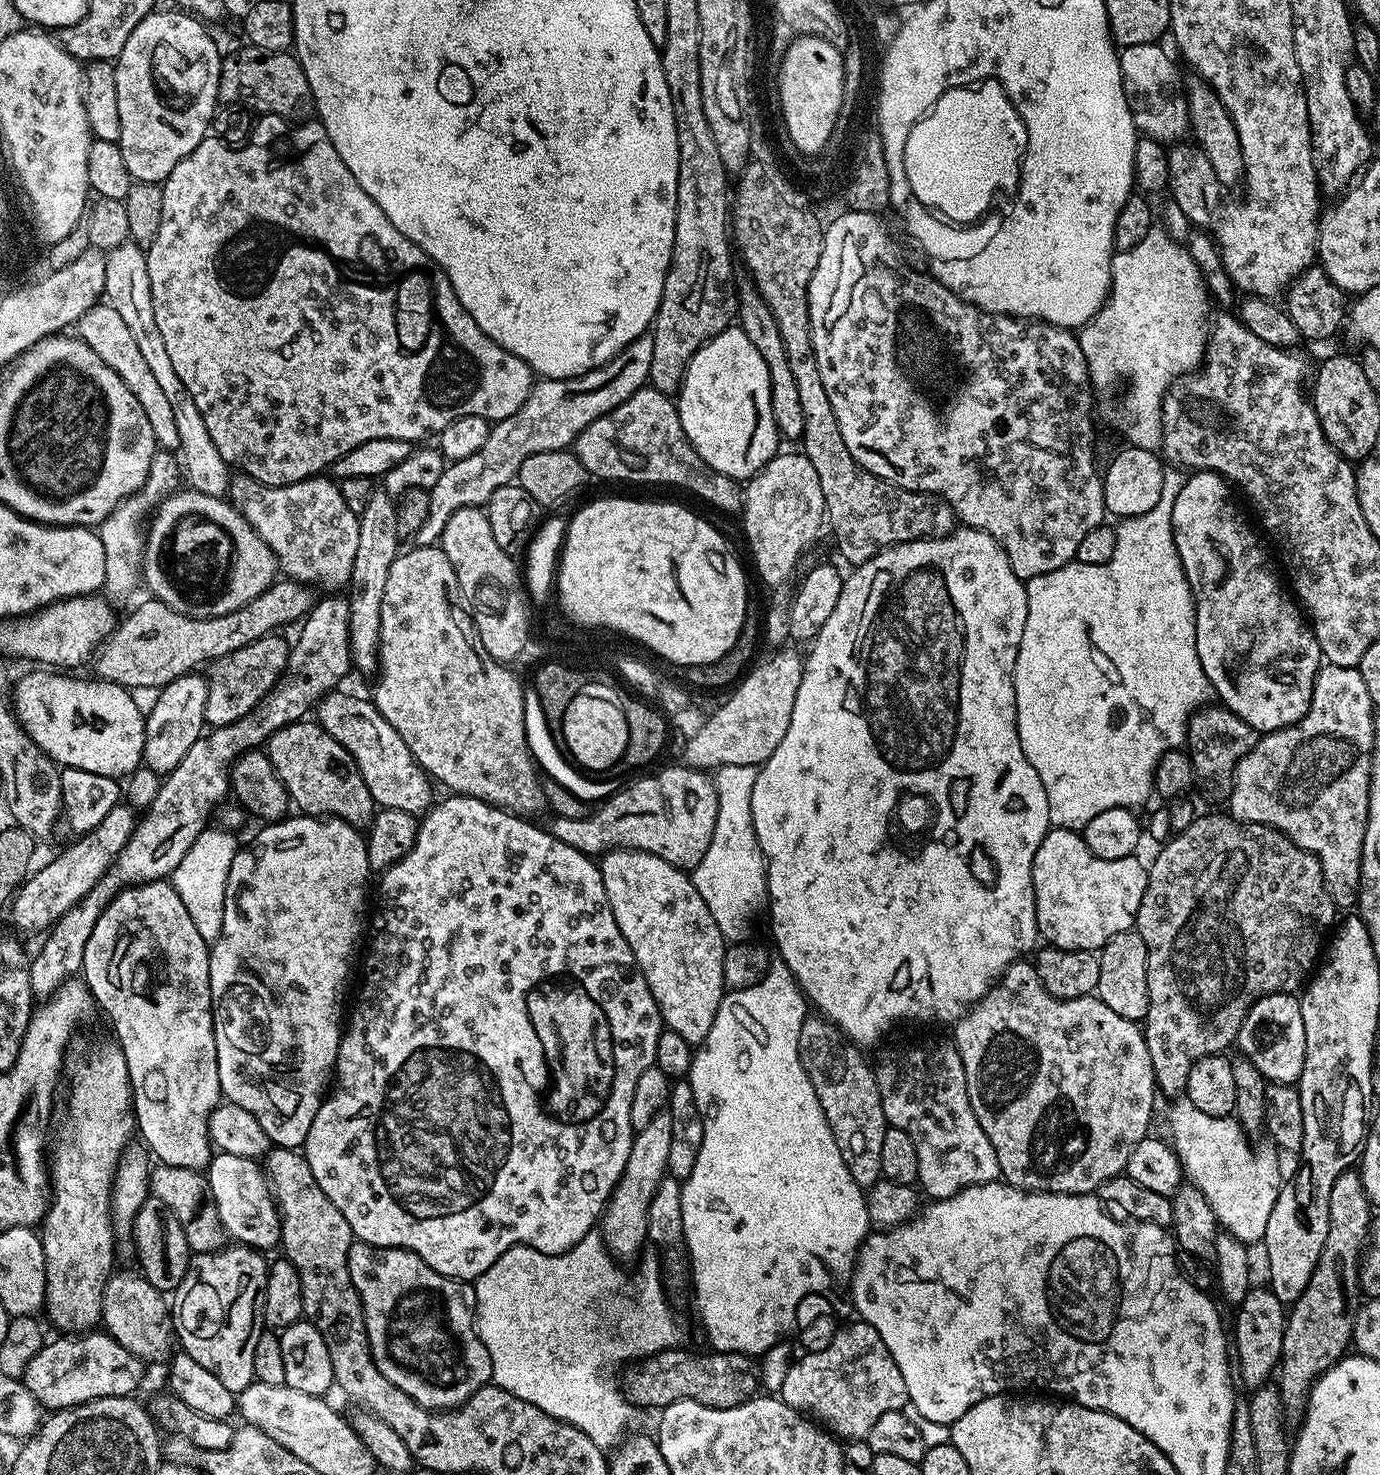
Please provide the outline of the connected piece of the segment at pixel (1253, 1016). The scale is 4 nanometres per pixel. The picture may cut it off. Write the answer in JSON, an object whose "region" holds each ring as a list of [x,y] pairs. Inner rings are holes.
{"region":[[[1275,992],[1264,996],[1246,1014],[1240,1027],[1238,1048],[1247,1060],[1254,1062],[1254,1066],[1258,1066],[1265,1081],[1273,1084],[1295,1085],[1302,1074],[1302,1062],[1306,1062],[1306,1026],[1302,1026],[1302,1010],[1299,999],[1286,992]]]}

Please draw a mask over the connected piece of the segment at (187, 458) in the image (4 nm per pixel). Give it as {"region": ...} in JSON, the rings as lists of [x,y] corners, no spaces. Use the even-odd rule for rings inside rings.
{"region":[[[136,242],[114,246],[106,253],[104,261],[106,282],[103,299],[114,310],[118,310],[119,317],[126,322],[139,352],[154,374],[155,381],[159,383],[159,389],[166,394],[167,401],[173,407],[174,424],[180,438],[178,459],[181,469],[186,473],[187,487],[194,492],[224,496],[230,483],[230,465],[224,461],[222,454],[218,454],[218,446],[214,446],[214,438],[210,438],[210,430],[206,430],[206,422],[202,422],[202,414],[198,414],[194,398],[186,390],[186,386],[182,386],[182,378],[178,378],[178,373],[170,362],[170,353],[166,351],[162,330],[158,330],[158,321],[154,318],[154,302],[150,298],[150,270],[145,249]]]}

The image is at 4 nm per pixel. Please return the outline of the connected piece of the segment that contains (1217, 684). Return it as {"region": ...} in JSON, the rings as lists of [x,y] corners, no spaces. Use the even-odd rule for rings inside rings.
{"region":[[[1196,470],[1185,479],[1184,484],[1178,490],[1178,498],[1174,498],[1174,510],[1172,511],[1172,533],[1174,534],[1174,546],[1178,550],[1178,558],[1182,562],[1182,570],[1188,579],[1188,585],[1192,591],[1192,597],[1196,603],[1196,645],[1198,646],[1198,662],[1202,662],[1202,670],[1206,674],[1211,691],[1220,695],[1219,703],[1229,708],[1242,722],[1246,722],[1255,732],[1267,734],[1277,732],[1283,728],[1289,728],[1297,724],[1310,710],[1310,698],[1314,690],[1314,682],[1322,667],[1320,647],[1316,641],[1316,635],[1312,632],[1311,623],[1302,615],[1297,601],[1280,585],[1276,572],[1272,569],[1272,560],[1268,557],[1266,549],[1260,545],[1254,529],[1248,525],[1246,517],[1240,513],[1236,500],[1232,497],[1233,489],[1229,481],[1225,480],[1218,472],[1211,470]]]}

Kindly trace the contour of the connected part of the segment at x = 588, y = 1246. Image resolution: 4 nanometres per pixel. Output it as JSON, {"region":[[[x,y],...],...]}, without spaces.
{"region":[[[593,1230],[560,1256],[542,1256],[538,1250],[518,1244],[474,1282],[476,1328],[490,1354],[491,1383],[514,1394],[514,1398],[522,1398],[522,1402],[538,1406],[555,1420],[582,1430],[605,1450],[613,1447],[612,1432],[620,1424],[630,1424],[630,1404],[618,1379],[622,1369],[681,1343],[680,1324],[664,1297],[661,1261],[648,1256],[641,1262],[636,1288],[628,1285],[628,1276],[619,1266],[609,1253],[605,1237]]]}

